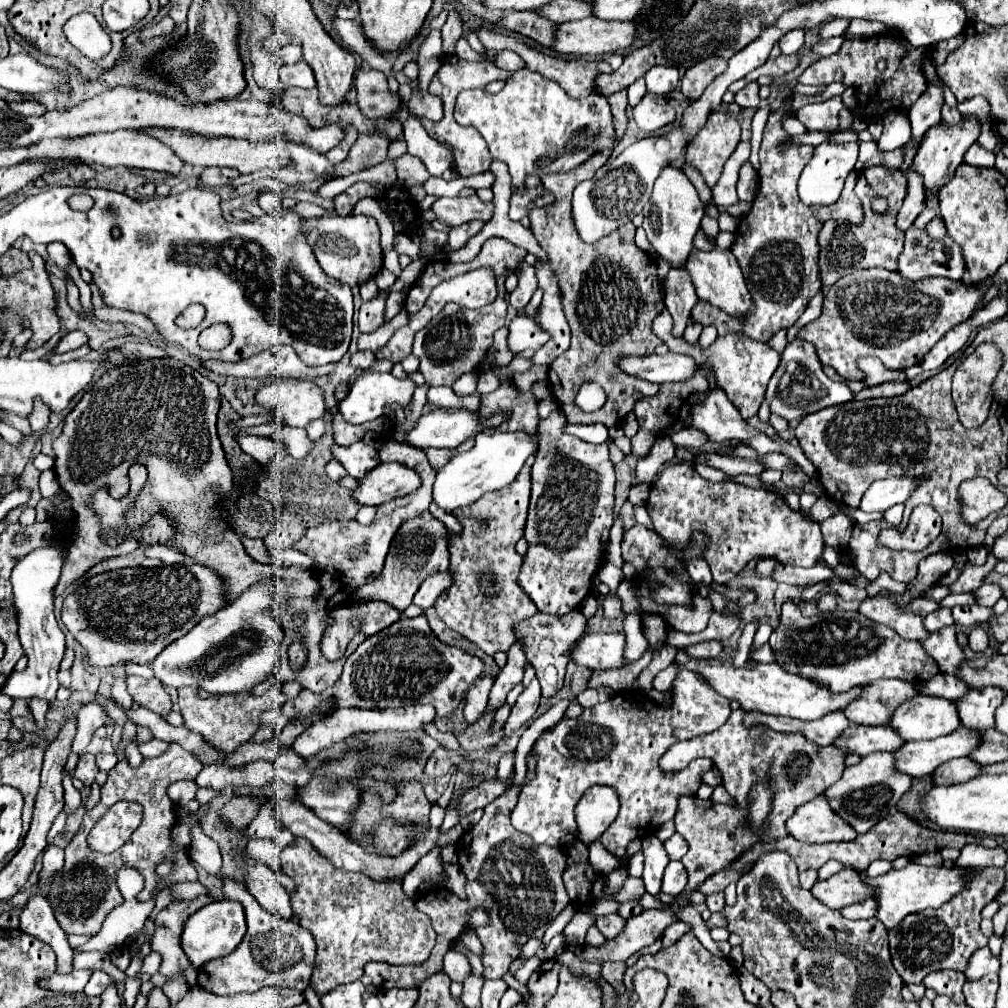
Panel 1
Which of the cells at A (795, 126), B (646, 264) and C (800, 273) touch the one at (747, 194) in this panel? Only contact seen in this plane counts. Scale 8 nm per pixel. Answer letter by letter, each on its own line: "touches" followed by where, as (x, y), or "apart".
A: apart
B: apart
C: touches (758, 187)

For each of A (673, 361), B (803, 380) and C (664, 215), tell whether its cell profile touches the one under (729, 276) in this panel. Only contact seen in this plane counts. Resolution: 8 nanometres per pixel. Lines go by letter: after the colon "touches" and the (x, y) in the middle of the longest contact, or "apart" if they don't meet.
A: apart
B: apart
C: touches (689, 256)

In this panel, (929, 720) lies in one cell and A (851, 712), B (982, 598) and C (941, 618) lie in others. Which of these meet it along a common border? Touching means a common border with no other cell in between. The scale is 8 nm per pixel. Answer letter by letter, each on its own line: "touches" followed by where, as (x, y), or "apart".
A: touches (898, 705)
B: apart
C: apart

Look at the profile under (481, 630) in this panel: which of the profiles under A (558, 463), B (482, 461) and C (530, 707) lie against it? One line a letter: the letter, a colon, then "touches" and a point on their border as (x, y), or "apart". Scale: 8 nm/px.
A: touches (522, 588)
B: touches (511, 482)
C: apart

